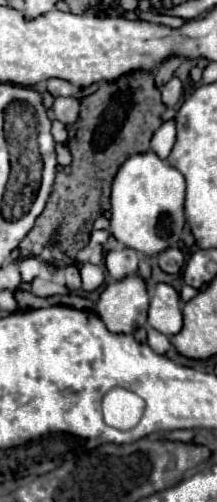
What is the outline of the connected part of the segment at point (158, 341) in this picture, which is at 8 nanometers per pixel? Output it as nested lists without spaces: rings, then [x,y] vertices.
[[[148,328],[148,346],[150,346],[154,352],[166,354],[168,348],[170,348],[170,340],[168,340],[162,332],[158,332],[158,330],[154,330],[154,328]]]

